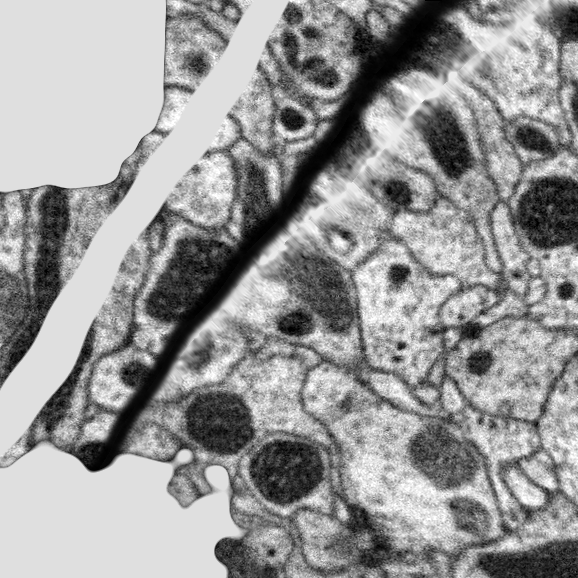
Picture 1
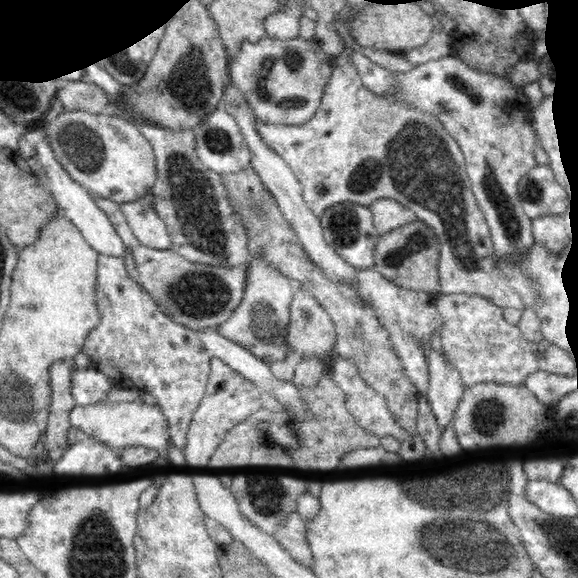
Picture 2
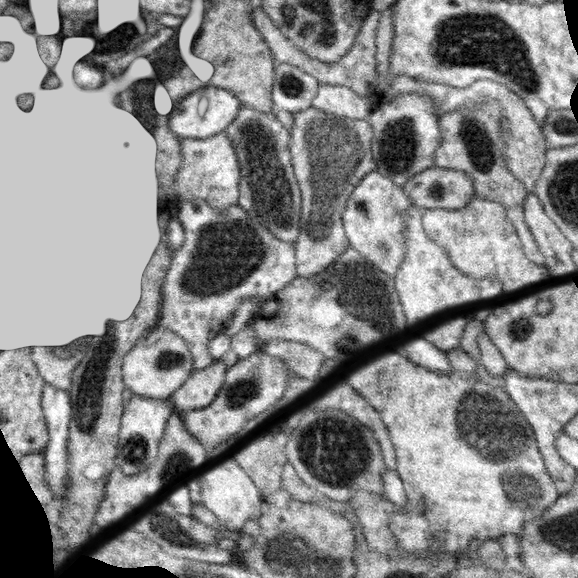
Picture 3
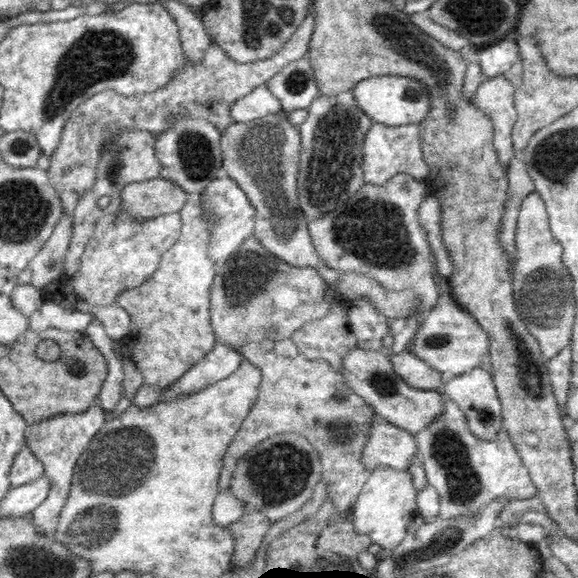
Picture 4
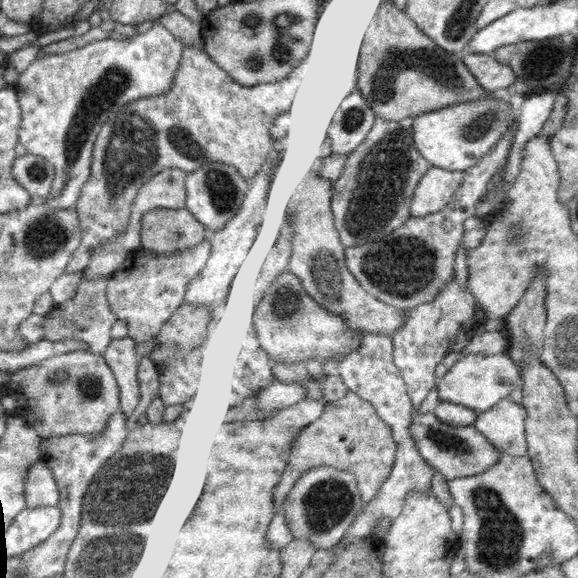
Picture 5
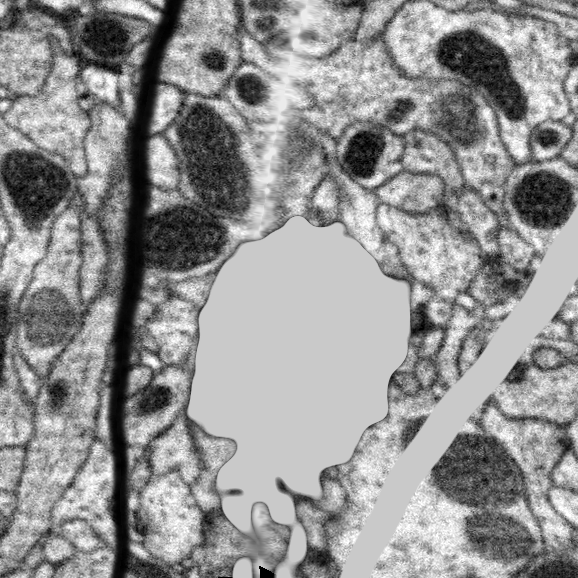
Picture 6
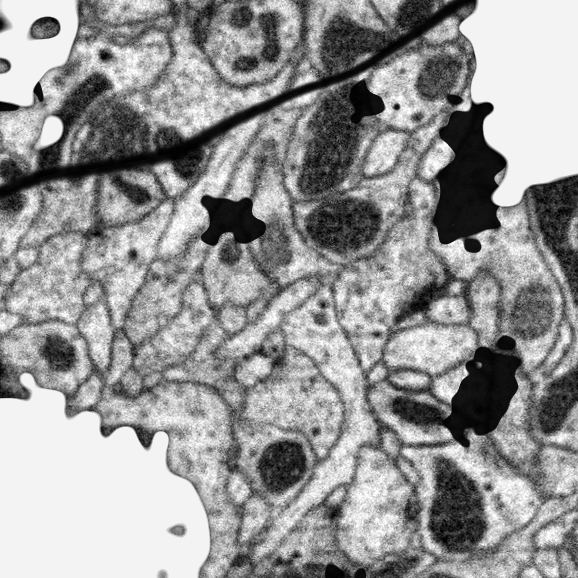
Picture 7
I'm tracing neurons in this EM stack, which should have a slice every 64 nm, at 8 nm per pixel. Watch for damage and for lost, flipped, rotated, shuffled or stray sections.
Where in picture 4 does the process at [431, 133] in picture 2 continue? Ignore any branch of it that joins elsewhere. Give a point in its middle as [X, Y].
[205, 92]

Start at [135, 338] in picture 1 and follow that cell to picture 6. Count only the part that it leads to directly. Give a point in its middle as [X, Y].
[168, 239]

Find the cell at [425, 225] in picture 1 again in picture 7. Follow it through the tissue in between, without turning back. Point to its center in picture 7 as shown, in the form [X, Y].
[119, 257]

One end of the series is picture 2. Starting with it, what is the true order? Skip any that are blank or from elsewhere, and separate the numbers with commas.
2, 7, 5, 6, 4, 3, 1

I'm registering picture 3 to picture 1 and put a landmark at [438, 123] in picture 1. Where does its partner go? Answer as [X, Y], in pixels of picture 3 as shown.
[475, 125]

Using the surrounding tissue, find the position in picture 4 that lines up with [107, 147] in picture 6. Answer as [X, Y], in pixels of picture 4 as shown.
[492, 125]

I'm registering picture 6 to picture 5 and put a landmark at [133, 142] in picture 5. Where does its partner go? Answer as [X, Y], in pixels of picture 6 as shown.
[451, 110]

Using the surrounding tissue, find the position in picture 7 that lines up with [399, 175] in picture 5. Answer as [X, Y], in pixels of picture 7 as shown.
[349, 136]

